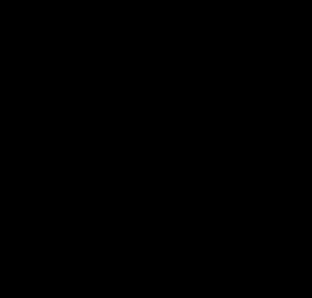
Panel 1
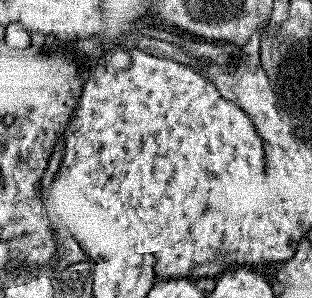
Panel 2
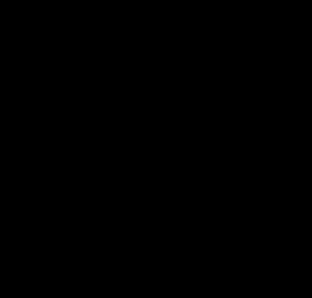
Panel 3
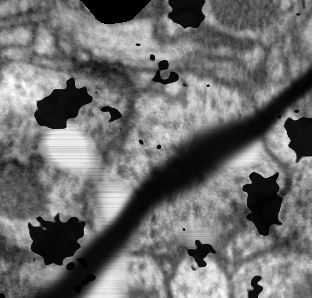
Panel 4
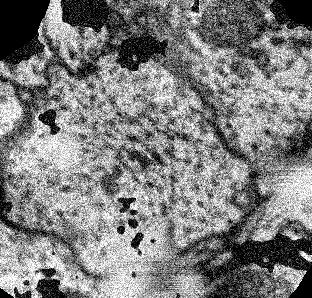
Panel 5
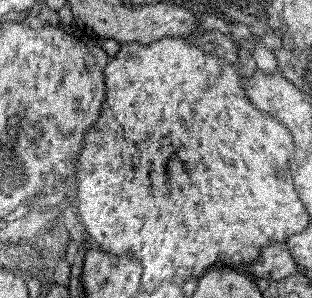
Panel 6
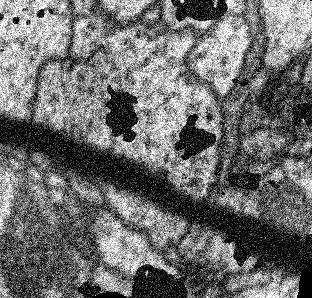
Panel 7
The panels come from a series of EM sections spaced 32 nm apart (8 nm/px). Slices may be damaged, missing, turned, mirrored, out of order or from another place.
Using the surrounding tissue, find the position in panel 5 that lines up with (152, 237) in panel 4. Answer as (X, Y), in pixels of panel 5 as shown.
(52, 95)

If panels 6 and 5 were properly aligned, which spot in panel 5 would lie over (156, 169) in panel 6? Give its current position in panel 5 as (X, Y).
(140, 133)

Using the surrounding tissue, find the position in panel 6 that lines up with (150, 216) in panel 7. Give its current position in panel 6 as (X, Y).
(150, 64)

